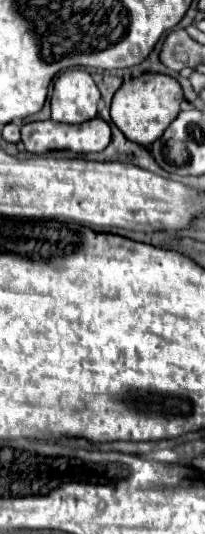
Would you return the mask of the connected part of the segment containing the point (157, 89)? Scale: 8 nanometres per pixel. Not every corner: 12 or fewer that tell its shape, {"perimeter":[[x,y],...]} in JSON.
{"perimeter":[[145,72],[123,82],[111,120],[149,146],[179,114],[175,78]]}

